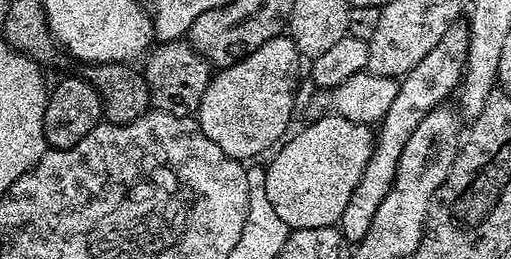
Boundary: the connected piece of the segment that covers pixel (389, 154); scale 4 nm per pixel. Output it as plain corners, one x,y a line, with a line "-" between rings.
464,20
454,21
447,31
443,31
443,37
439,39
439,43
435,43
435,47
431,47
431,51
427,51
427,55
423,55
423,59
419,63
415,63
415,67
410,73
406,73
404,77
400,78
395,99
391,99
391,107
387,107
387,115
382,117
379,122
381,130
379,128
376,130
373,154
371,159
367,159
363,179
359,179
359,185
355,187
355,191
351,191
351,199
347,202
347,207
343,207
339,228
346,241
350,243
362,241
367,235
367,231
371,231
371,219
375,219
375,211
379,211
379,203
383,203
387,191
391,191
395,171
399,167
399,155
403,155
403,147
407,147
407,139
411,139
411,131
415,131
415,127
419,127
419,123
423,123
423,119
432,109
442,106
446,102
444,100
451,93
454,94
464,78
465,64
468,59
469,34
469,26

